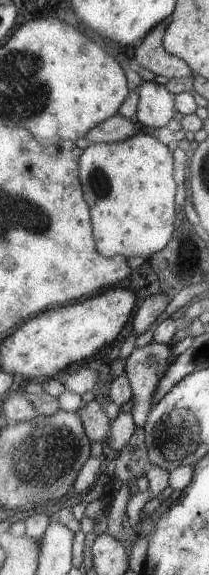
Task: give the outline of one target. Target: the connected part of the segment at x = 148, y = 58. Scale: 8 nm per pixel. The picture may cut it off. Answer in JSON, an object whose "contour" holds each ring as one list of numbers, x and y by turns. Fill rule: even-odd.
{"contour":[[160,23,141,39,135,48,135,59,139,65,152,71,154,75,170,80,173,77,188,77,192,75,192,68,183,59,173,56,165,50,164,35,168,23]]}

